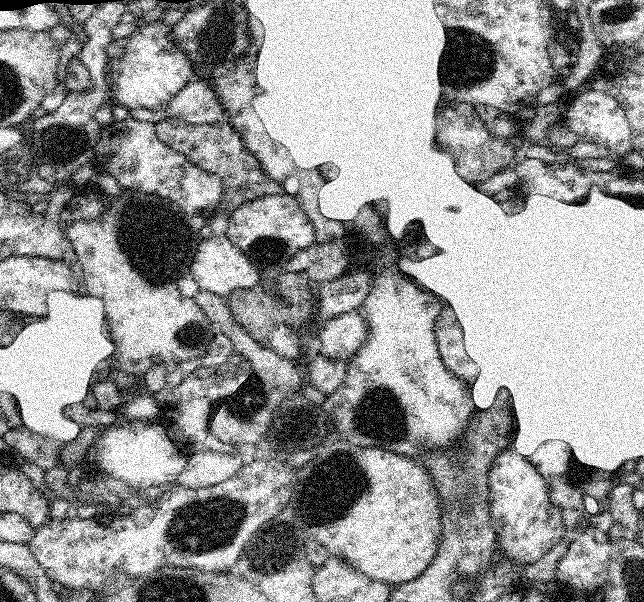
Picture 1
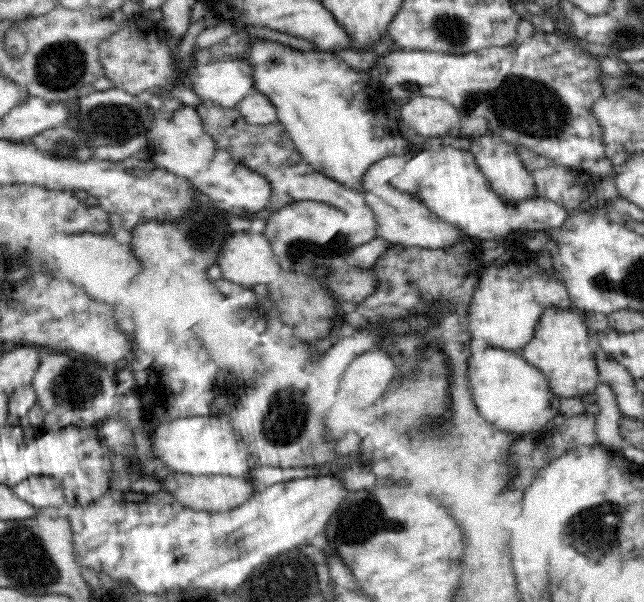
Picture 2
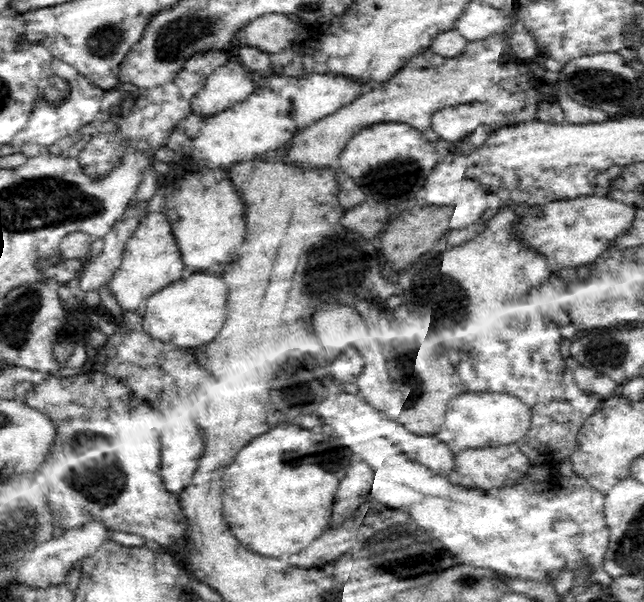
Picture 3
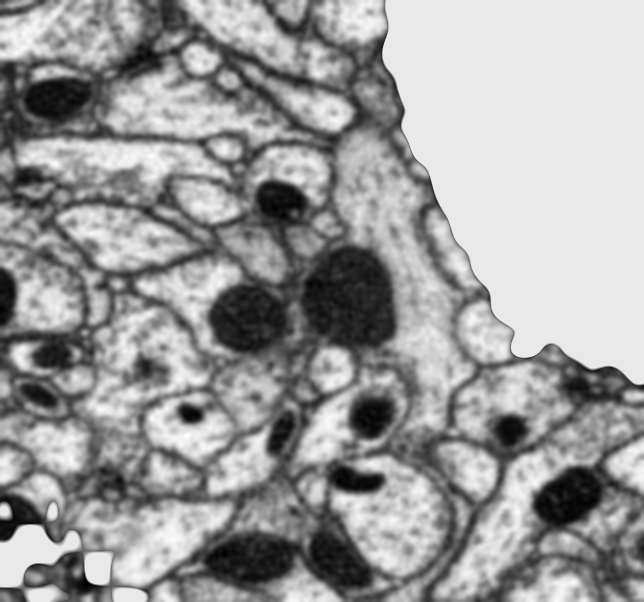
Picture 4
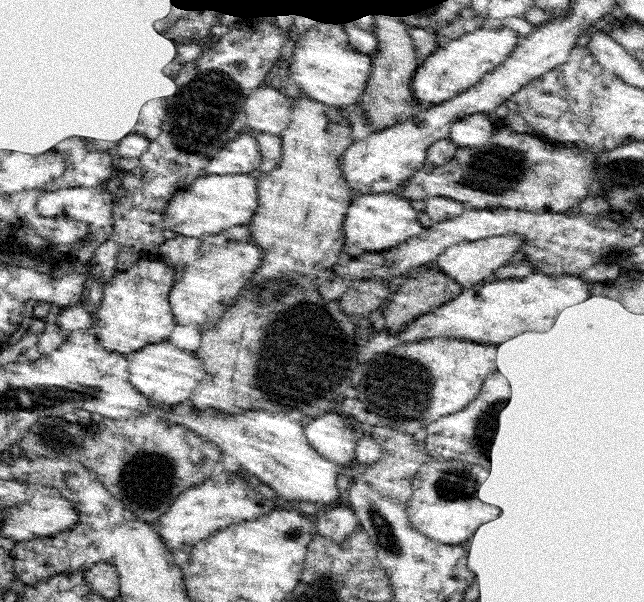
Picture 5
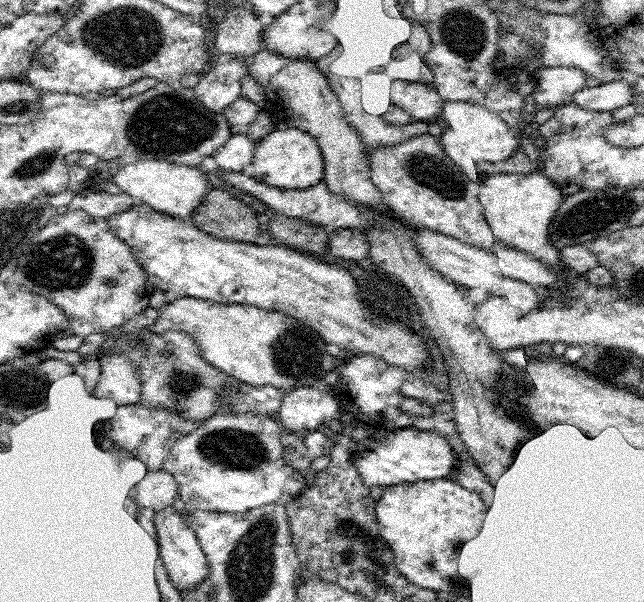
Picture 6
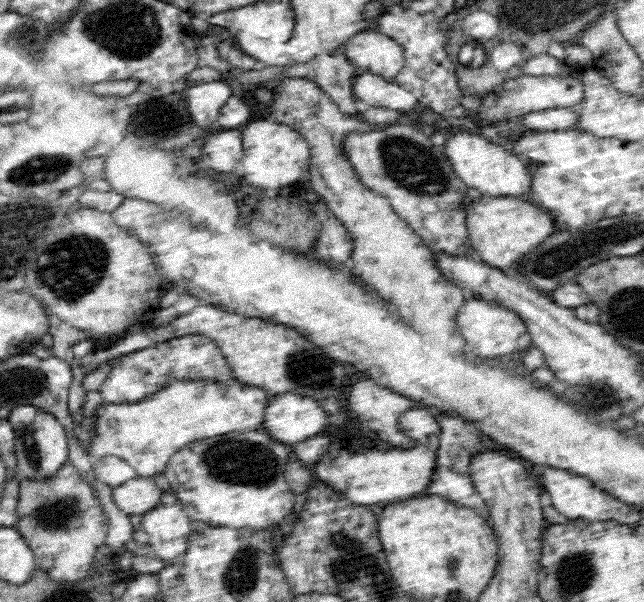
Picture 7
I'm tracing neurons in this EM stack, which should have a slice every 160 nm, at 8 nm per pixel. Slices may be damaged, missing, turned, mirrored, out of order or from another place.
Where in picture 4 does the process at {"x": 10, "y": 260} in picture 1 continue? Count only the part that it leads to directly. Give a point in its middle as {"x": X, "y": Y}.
{"x": 119, "y": 240}

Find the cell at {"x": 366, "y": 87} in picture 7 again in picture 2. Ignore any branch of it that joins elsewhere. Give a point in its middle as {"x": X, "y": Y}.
{"x": 499, "y": 160}

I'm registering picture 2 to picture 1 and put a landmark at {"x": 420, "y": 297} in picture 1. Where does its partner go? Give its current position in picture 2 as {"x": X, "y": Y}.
{"x": 455, "y": 335}

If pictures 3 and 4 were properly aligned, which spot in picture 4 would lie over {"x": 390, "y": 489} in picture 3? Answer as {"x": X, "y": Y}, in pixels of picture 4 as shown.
{"x": 274, "y": 487}

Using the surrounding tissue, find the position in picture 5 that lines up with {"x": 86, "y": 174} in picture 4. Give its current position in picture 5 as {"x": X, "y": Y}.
{"x": 579, "y": 244}

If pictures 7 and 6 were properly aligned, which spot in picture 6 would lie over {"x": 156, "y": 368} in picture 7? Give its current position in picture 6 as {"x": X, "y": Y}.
{"x": 154, "y": 366}

